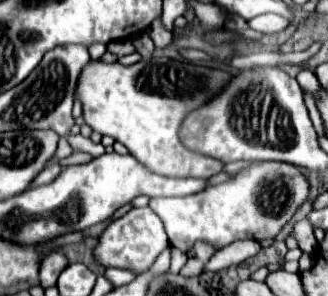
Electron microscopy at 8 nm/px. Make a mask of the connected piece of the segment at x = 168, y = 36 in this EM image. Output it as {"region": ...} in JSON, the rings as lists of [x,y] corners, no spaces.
{"region":[[[156,19],[156,21],[150,25],[148,35],[152,37],[154,45],[156,45],[156,47],[160,47],[160,49],[164,49],[164,47],[168,47],[168,45],[172,43],[172,33],[168,33],[168,31],[164,31],[164,29],[162,29],[160,19]]]}

